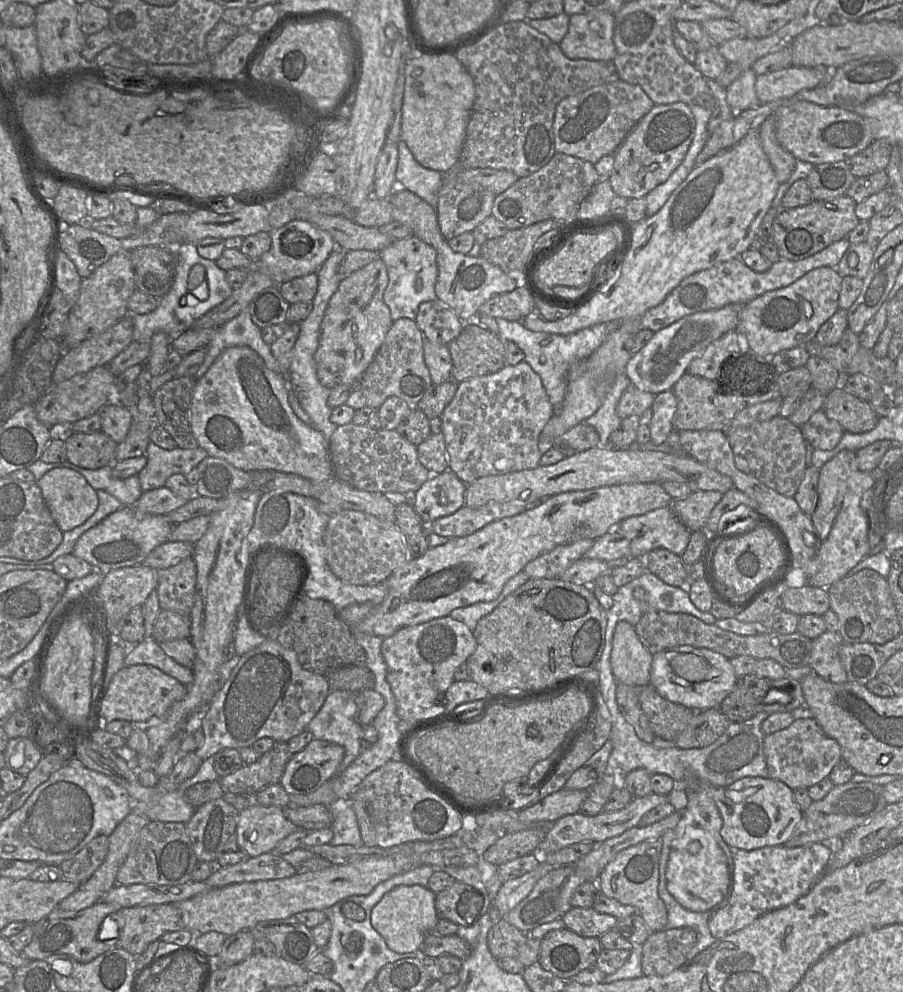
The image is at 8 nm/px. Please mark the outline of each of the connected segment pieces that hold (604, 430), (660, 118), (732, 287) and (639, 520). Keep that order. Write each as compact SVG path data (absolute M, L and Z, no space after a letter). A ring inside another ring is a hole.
M625 373L619 375L606 391L599 409L583 422L597 431L600 438L599 446L610 446L610 436L618 428L621 421L616 408L621 395L630 384L631 382Z
M675 102L667 105L655 105L635 125L613 154L614 168L608 181L616 196L626 199L645 198L654 188L666 182L684 160L692 143L694 133L695 119L688 104Z
M845 237L803 260L780 259L773 263L766 272L755 272L739 258L733 258L701 270L684 278L662 303L649 309L638 318L639 330L648 329L657 332L684 316L696 312L719 309L728 304L747 304L768 291L789 286L813 269L824 266L836 268L849 246L849 239Z
M672 506L622 520L613 530L630 543L631 558L644 559L657 548L681 555L689 542L691 531L675 515Z

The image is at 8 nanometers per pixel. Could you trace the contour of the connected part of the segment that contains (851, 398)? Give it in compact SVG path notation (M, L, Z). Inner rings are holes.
M841 387L827 394L823 409L828 418L837 421L846 432L862 433L874 429L878 415L868 401L864 401Z

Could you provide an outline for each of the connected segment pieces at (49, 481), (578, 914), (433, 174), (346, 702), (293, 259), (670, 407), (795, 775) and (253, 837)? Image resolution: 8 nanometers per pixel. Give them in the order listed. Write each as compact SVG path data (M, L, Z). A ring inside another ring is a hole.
M52 469L37 484L53 519L63 532L83 524L97 509L96 490L75 470Z
M573 907L562 917L565 927L583 937L600 937L616 928L618 919L606 913L600 913L593 907Z
M404 141L398 142L397 149L397 183L400 187L419 196L437 211L438 193L443 185L443 174L419 164Z
M331 691L322 708L307 726L314 739L335 743L344 748L341 770L346 769L363 751L363 726L355 719L355 694Z
M294 220L269 233L271 235L271 246L253 267L271 277L277 285L310 273L317 273L336 248L336 242L328 232L307 221ZM287 237L289 247L295 252L293 254L286 252Z
M673 390L658 393L651 408L651 442L660 445L666 442L669 434L674 430L673 418L676 413L677 400Z
M814 718L797 719L790 726L764 738L764 755L769 777L780 780L792 790L809 788L828 778L842 759L838 742L828 737Z
M253 804L239 811L235 836L249 857L273 852L281 840L299 828L284 813L284 808Z

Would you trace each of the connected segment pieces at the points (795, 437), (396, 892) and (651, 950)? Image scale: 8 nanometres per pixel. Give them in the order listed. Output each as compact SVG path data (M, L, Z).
M777 415L768 421L755 422L726 432L735 455L743 456L751 474L783 496L793 497L803 479L806 468L806 441L800 427L788 418Z
M402 885L386 893L371 912L371 924L397 953L421 950L425 937L434 931L439 919L435 908L436 893L421 885Z
M691 927L665 929L650 933L642 944L641 965L644 976L665 976L687 963L687 954L697 941L697 932Z

